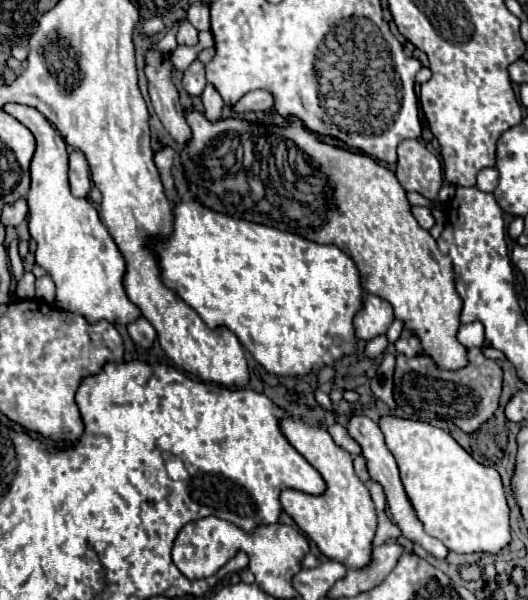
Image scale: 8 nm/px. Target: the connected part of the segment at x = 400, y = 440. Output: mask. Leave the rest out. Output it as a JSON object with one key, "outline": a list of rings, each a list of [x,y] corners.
{"outline":[[[383,415],[379,419],[379,427],[385,435],[385,443],[389,451],[397,461],[401,483],[413,505],[413,511],[417,513],[419,521],[423,523],[429,535],[443,541],[443,545],[453,553],[499,553],[511,541],[505,489],[499,473],[493,467],[485,467],[477,463],[449,433],[429,423]]]}

